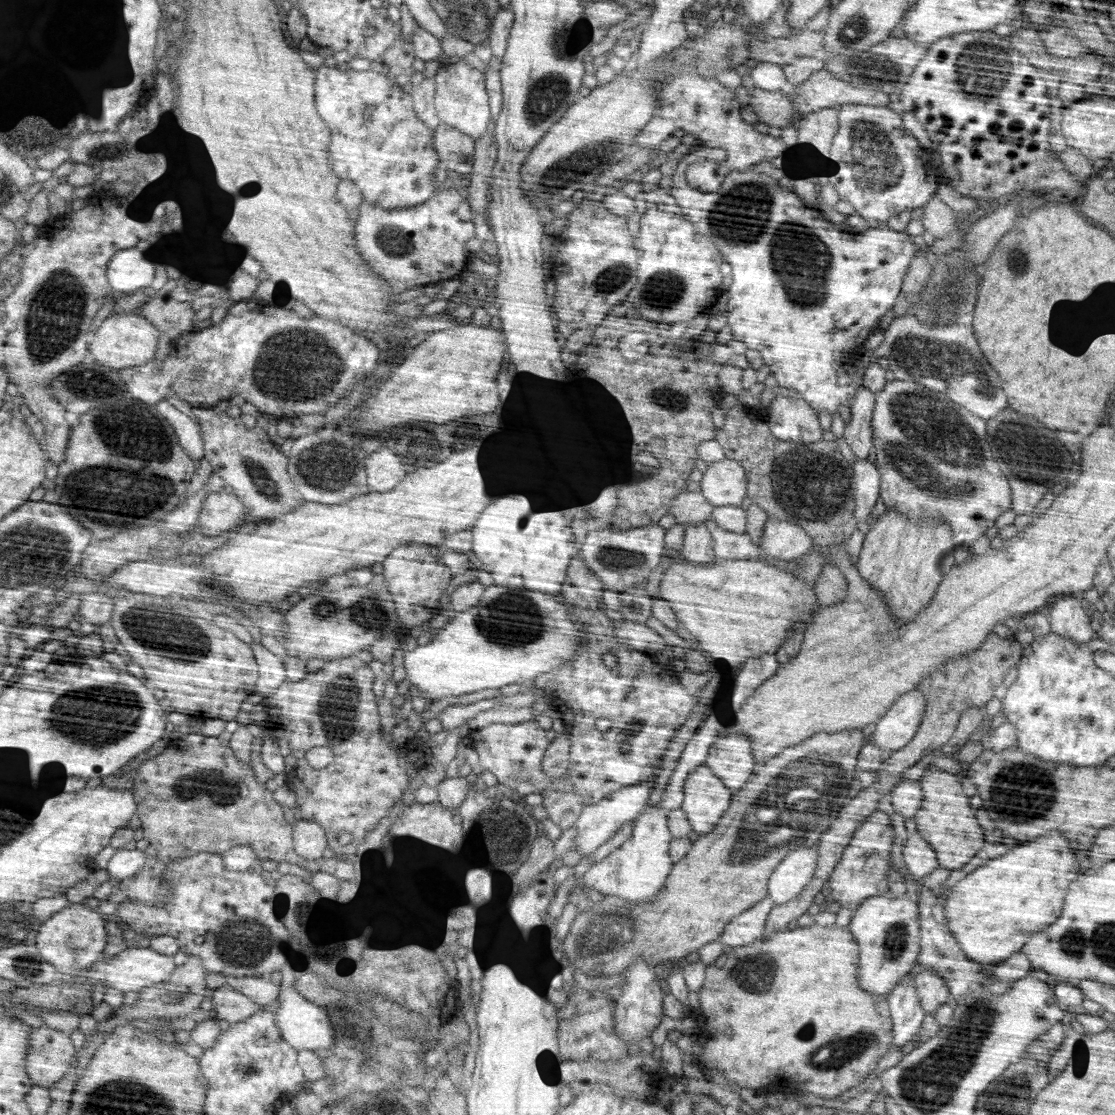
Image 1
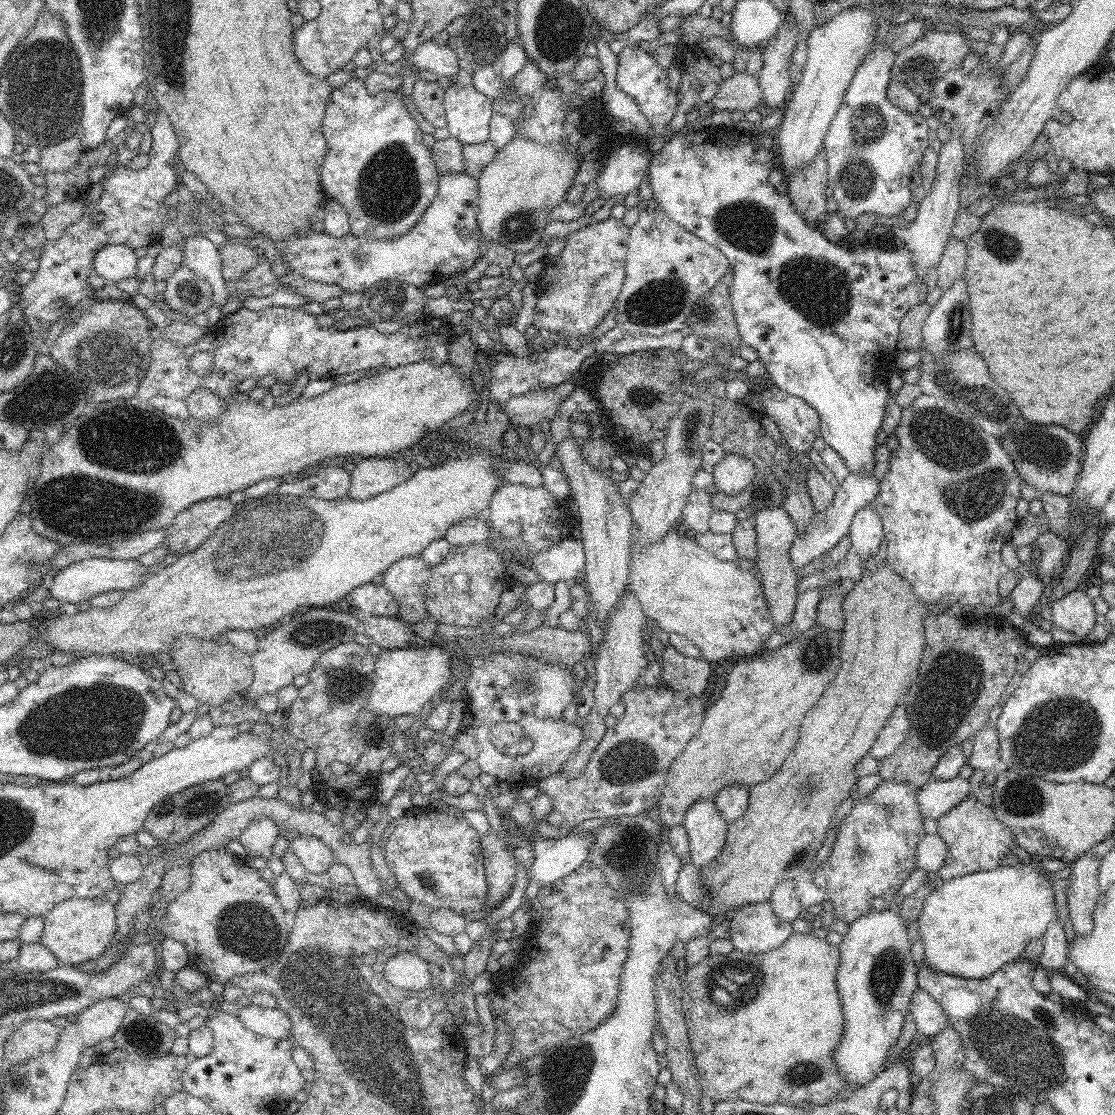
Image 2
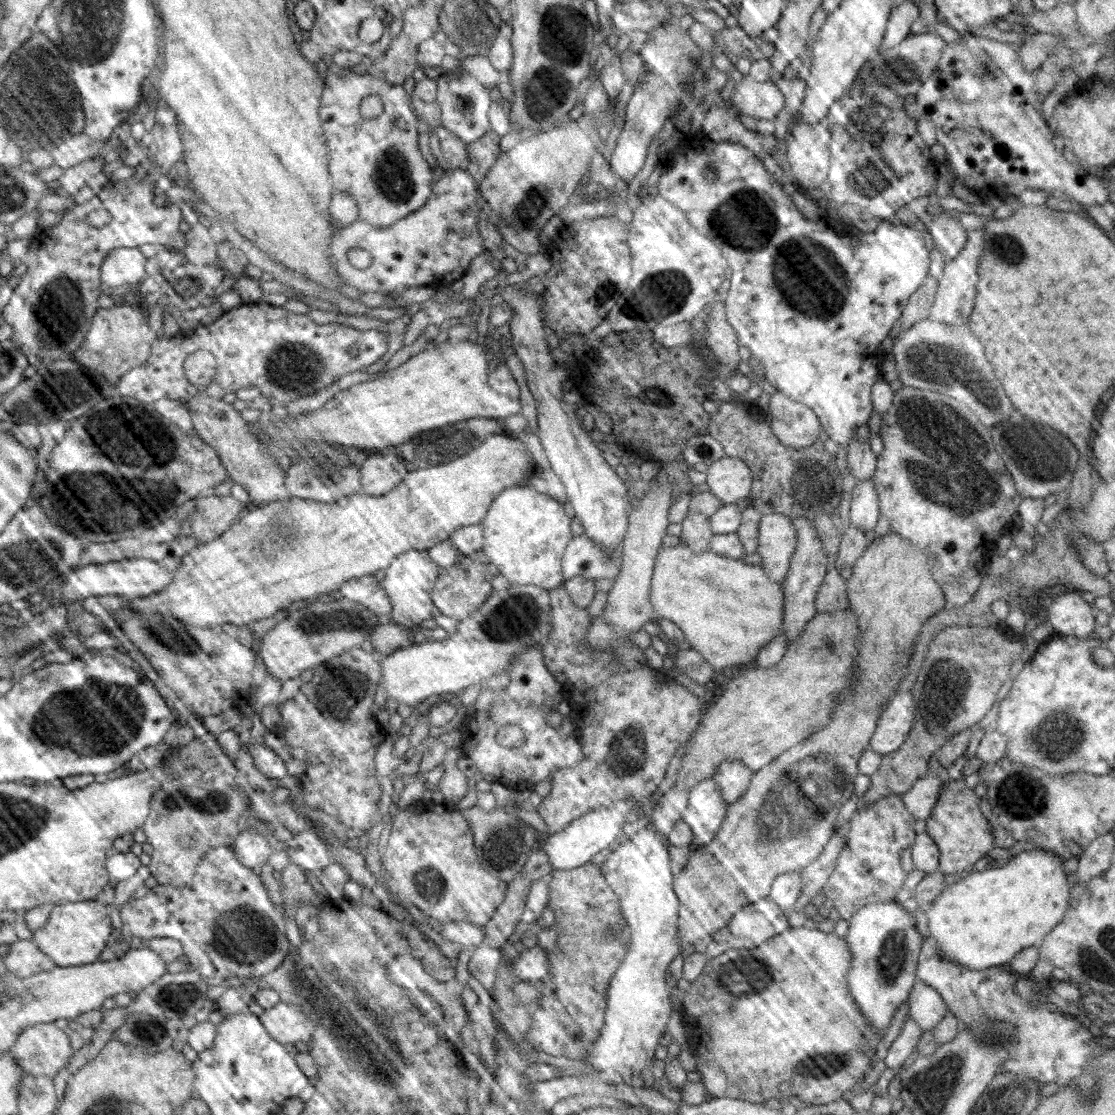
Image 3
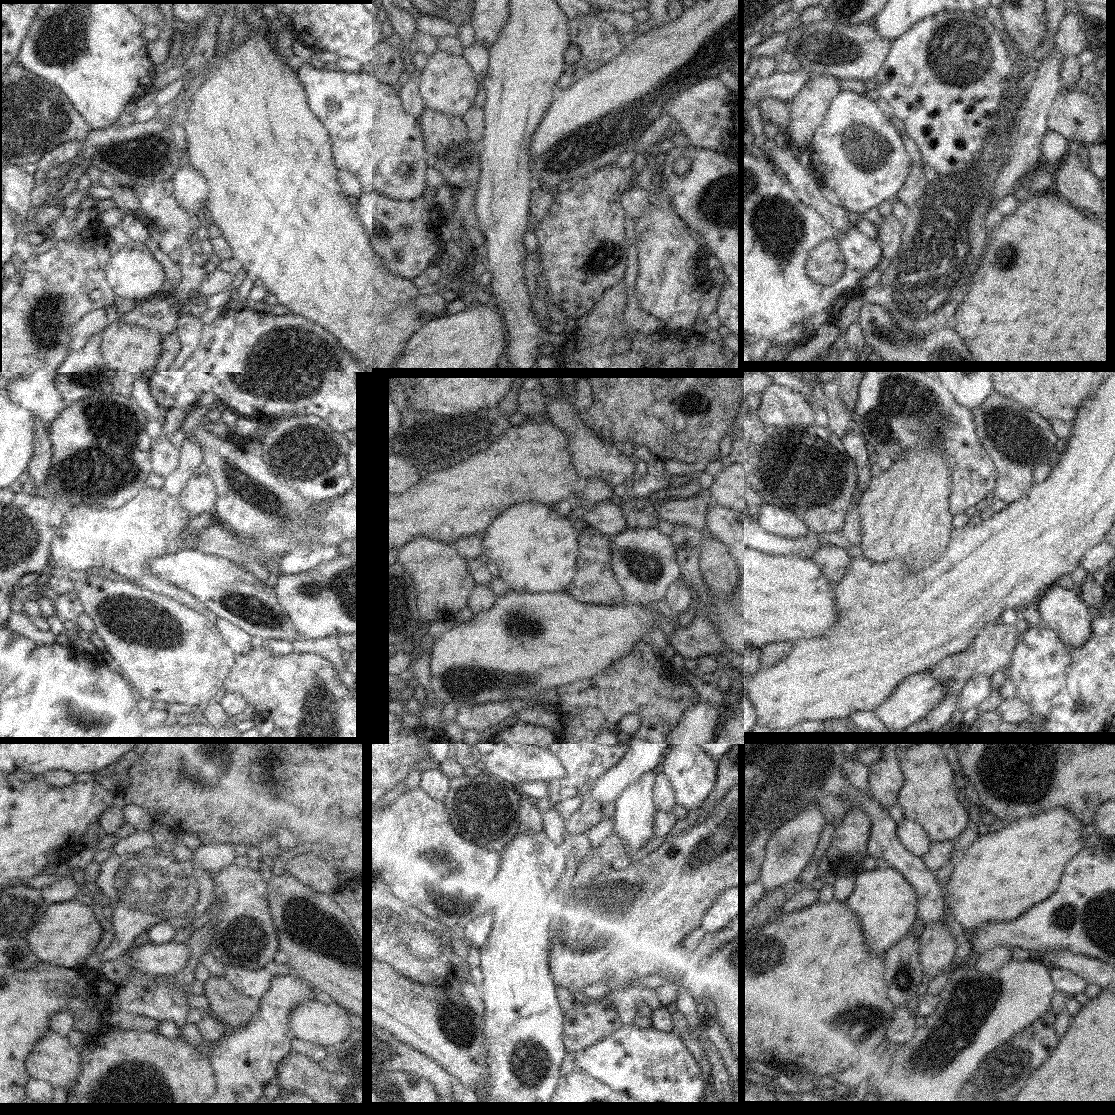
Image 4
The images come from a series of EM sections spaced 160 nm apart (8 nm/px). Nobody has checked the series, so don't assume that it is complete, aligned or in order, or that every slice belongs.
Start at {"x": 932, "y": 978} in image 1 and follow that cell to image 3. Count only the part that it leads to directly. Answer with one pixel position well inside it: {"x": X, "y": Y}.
{"x": 925, "y": 1005}

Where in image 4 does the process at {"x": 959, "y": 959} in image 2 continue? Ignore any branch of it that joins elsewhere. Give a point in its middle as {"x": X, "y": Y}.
{"x": 1003, "y": 873}

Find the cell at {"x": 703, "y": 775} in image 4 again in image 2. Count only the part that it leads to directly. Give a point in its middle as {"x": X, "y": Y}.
{"x": 704, "y": 827}

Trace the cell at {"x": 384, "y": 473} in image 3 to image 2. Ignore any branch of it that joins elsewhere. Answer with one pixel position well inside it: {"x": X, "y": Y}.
{"x": 374, "y": 476}

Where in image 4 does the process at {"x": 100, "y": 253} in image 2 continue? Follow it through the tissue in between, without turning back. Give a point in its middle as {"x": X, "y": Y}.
{"x": 134, "y": 275}

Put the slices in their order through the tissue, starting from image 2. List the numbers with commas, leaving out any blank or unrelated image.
2, 3, 1, 4

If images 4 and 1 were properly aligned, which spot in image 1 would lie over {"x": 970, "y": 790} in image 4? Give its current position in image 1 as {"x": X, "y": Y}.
{"x": 975, "y": 808}

